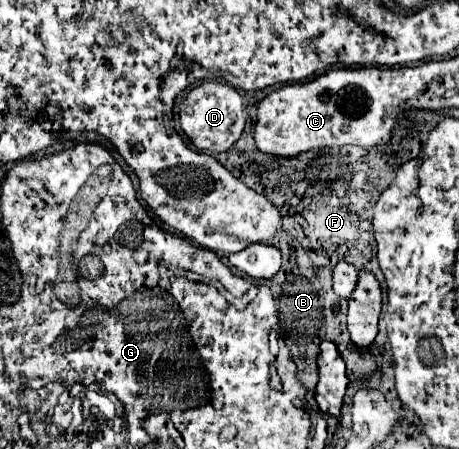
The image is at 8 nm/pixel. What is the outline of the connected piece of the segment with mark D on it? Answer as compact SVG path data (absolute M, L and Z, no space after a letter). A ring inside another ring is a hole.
M205 82L197 88L193 88L185 100L179 106L179 118L181 128L193 142L197 150L205 152L225 152L229 150L241 136L245 128L245 110L243 110L243 98L239 92L231 86L219 84L219 82Z

